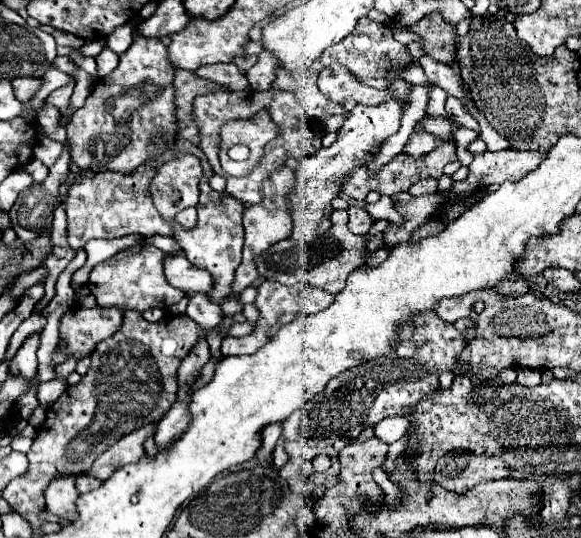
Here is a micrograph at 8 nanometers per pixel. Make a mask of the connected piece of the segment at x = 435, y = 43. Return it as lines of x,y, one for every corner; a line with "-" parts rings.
433,17
429,21
421,21
417,25
403,25
401,29
413,31
421,37
419,47
423,55
433,57
439,63
453,65
457,59
457,27
445,23
441,17

